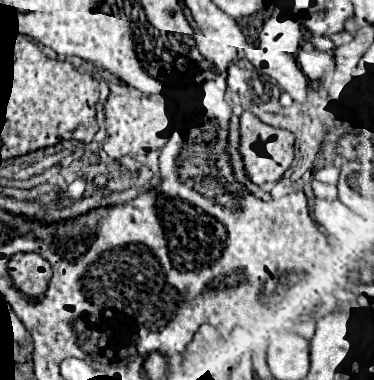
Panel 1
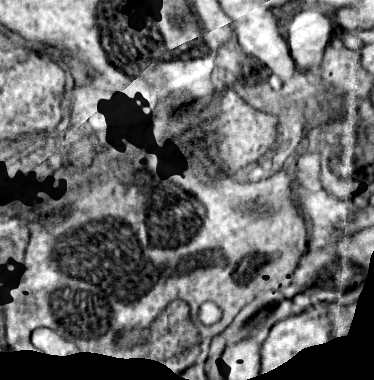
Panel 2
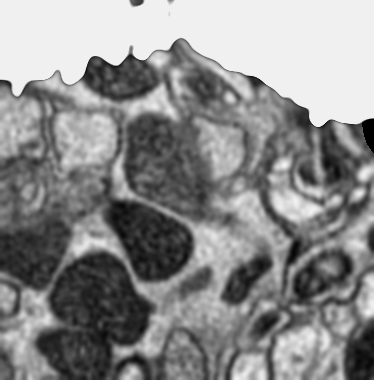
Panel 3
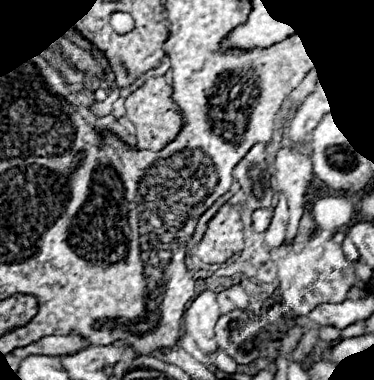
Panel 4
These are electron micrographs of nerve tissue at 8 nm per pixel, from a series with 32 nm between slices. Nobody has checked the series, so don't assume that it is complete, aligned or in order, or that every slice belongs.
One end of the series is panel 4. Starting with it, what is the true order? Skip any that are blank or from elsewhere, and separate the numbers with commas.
4, 3, 1, 2

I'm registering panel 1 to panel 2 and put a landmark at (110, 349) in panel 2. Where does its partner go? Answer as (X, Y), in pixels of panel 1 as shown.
(141, 377)

